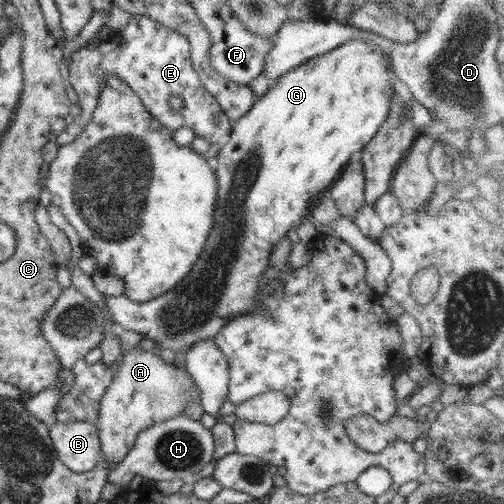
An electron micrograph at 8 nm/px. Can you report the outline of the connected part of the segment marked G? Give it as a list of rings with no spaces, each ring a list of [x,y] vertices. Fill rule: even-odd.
[[[351,40],[343,44],[340,48],[335,48],[326,54],[321,54],[320,56],[315,56],[307,60],[304,64],[298,66],[298,68],[278,78],[275,85],[269,87],[266,94],[259,97],[249,112],[233,123],[228,138],[221,143],[221,149],[218,152],[218,168],[214,170],[216,177],[218,177],[216,206],[214,206],[214,210],[216,210],[216,212],[214,212],[214,228],[212,228],[212,232],[210,232],[210,236],[208,236],[208,240],[206,240],[206,246],[204,246],[204,250],[202,250],[202,254],[200,254],[200,260],[194,263],[190,274],[186,274],[186,276],[174,286],[174,290],[161,294],[152,300],[134,302],[124,294],[116,297],[105,297],[103,295],[106,306],[112,315],[112,320],[126,328],[126,330],[142,333],[145,338],[155,340],[155,342],[159,344],[158,348],[169,348],[172,351],[186,351],[199,340],[213,338],[213,336],[218,334],[220,330],[222,330],[222,327],[233,318],[251,314],[253,310],[257,310],[257,308],[259,308],[259,300],[261,299],[258,282],[262,279],[265,269],[269,268],[268,257],[272,249],[276,248],[276,244],[278,244],[284,236],[287,236],[287,232],[291,228],[295,228],[296,224],[300,224],[300,221],[309,215],[315,198],[331,188],[332,184],[334,184],[341,175],[347,163],[366,147],[366,143],[374,138],[380,125],[386,120],[390,110],[391,98],[395,93],[394,85],[390,83],[392,72],[389,58],[387,58],[388,55],[389,54],[383,52],[381,46],[377,46],[377,44],[371,44],[371,42],[367,42],[367,40]]]

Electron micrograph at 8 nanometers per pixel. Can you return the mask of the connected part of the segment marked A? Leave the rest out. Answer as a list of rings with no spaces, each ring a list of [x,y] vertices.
[[[139,343],[133,349],[126,351],[125,355],[121,354],[117,373],[100,401],[96,426],[99,430],[98,434],[104,459],[109,462],[109,472],[113,471],[117,464],[122,462],[141,430],[156,426],[160,422],[166,422],[166,420],[176,418],[176,416],[184,416],[183,412],[188,403],[199,404],[200,402],[200,389],[196,386],[186,368],[177,366],[175,361],[172,365],[168,365],[168,363],[162,361],[162,357],[160,357],[157,350],[141,351],[138,346]]]

